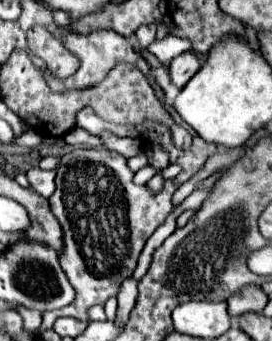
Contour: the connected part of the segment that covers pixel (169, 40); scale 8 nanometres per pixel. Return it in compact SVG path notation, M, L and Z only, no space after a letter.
M167 35L161 41L153 41L147 47L147 51L153 53L161 63L169 63L173 57L177 57L189 49L191 49L191 41L181 39L181 37L173 37L173 35Z

